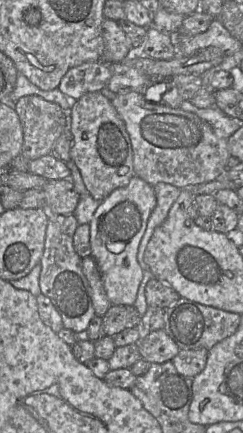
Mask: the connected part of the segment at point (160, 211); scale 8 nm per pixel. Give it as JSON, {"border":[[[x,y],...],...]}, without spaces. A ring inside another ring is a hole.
{"border":[[[158,183],[153,188],[157,202],[148,219],[147,227],[139,244],[137,254],[142,263],[145,263],[144,253],[155,229],[166,220],[172,205],[182,191],[179,187],[168,183]]]}

